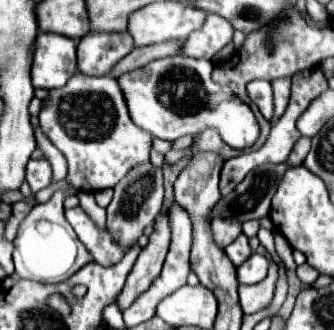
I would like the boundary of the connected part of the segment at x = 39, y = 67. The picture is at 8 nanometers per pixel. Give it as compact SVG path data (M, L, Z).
M39 32L33 44L31 82L35 88L63 88L63 84L77 72L77 42L61 36Z

